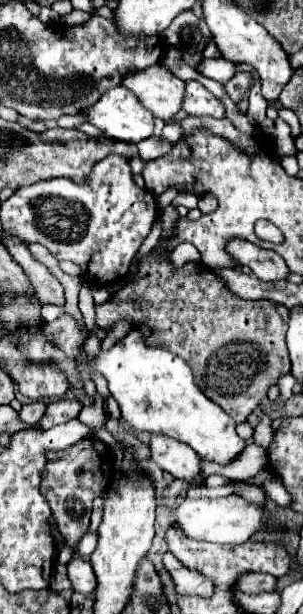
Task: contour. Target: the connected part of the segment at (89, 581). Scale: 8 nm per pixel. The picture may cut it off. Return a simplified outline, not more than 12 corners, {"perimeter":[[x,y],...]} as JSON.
{"perimeter":[[72,558],[68,580],[80,594],[94,592],[90,562]]}

